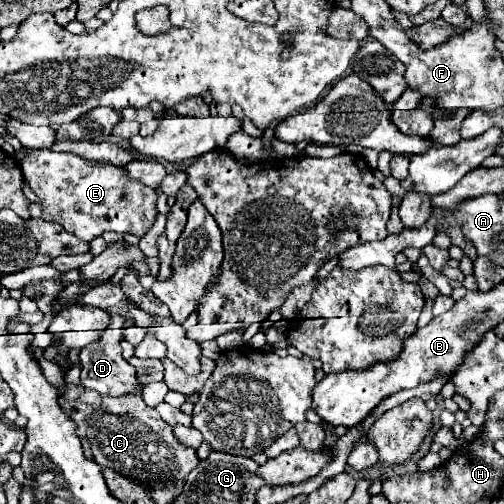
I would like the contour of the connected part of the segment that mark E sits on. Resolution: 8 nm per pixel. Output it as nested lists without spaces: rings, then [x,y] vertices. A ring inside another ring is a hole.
[[[34,150],[20,164],[32,192],[40,198],[42,220],[60,224],[78,240],[92,242],[104,232],[134,234],[142,238],[156,220],[156,192],[138,180],[130,180],[122,166],[98,166],[76,154]]]

